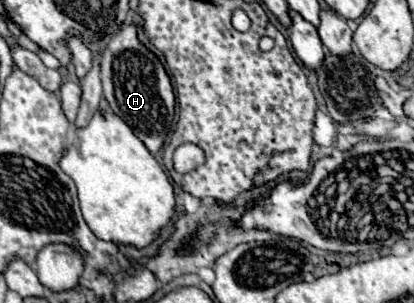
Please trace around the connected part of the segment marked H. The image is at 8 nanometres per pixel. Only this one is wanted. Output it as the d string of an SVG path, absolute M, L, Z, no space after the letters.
M134 25L122 29L110 39L100 61L100 79L104 97L112 109L154 155L162 149L174 119L174 91L168 73L160 61L138 41Z

